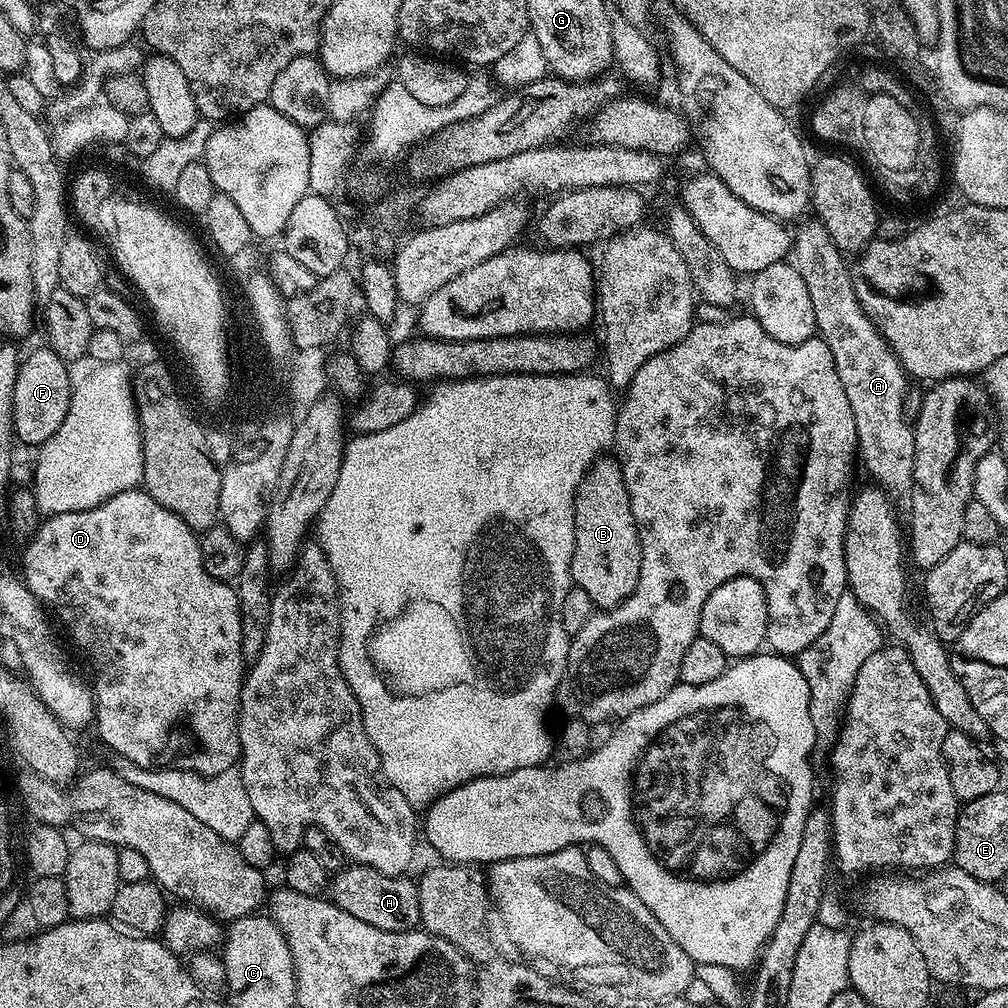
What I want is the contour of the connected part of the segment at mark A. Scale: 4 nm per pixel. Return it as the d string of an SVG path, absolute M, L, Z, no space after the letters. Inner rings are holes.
M818 218L811 219L805 219L805 224L794 232L790 256L810 292L814 315L817 318L816 331L834 354L834 366L838 370L838 378L842 378L842 390L846 390L846 402L850 402L850 410L854 414L859 459L860 456L864 459L869 472L878 479L875 481L883 483L884 491L893 501L911 501L914 491L912 475L916 457L916 433L910 420L904 417L904 399L908 396L910 377L900 364L896 352L885 342L875 320L869 318L856 297L854 276L850 271L850 264L844 261L847 260L845 253L841 252L840 247L830 238L823 222Z

